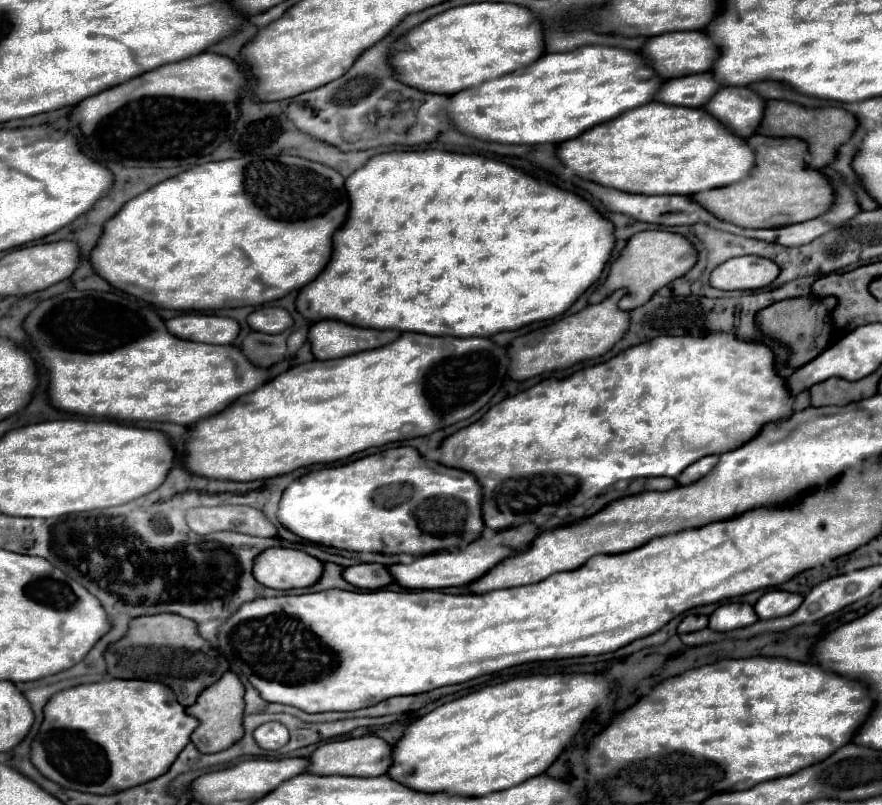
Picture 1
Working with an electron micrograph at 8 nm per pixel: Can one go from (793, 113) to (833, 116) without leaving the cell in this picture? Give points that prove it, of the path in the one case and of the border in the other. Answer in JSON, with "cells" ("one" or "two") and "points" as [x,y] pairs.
{"cells":"one","points":[[814,113]]}

